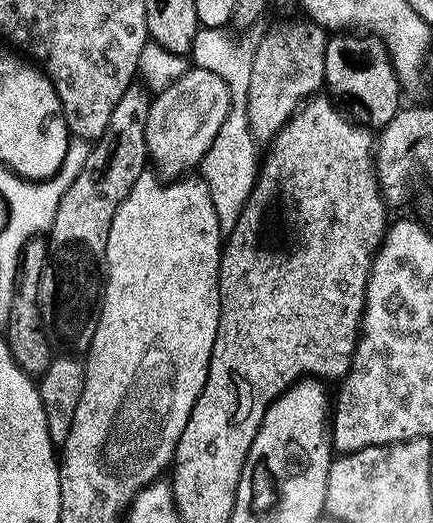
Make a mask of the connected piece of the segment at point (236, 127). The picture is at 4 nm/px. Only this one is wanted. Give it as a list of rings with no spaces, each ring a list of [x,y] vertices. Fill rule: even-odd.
[[[200,27],[189,53],[194,67],[213,70],[213,74],[217,74],[221,82],[229,86],[231,95],[229,114],[225,114],[225,122],[221,122],[221,130],[217,130],[217,138],[213,138],[213,146],[209,146],[201,165],[201,179],[209,190],[209,198],[213,198],[213,210],[217,210],[219,231],[223,234],[231,232],[237,218],[241,218],[241,210],[253,190],[261,167],[261,156],[255,153],[257,141],[251,133],[247,113],[249,74],[253,74],[253,54],[257,40],[251,34],[239,34],[237,37],[234,31],[227,31],[231,30],[226,27]]]

